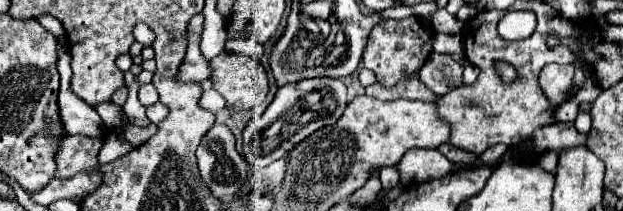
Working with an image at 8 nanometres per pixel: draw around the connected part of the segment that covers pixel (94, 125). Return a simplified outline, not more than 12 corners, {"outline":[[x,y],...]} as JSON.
{"outline":[[59,47],[59,109],[69,135],[103,137],[91,105],[69,89],[71,55]]}

